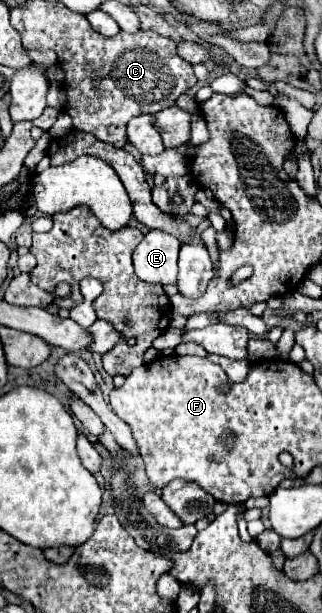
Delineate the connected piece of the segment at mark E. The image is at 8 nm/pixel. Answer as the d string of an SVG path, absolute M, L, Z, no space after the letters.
M149 231L133 251L135 273L149 283L175 283L181 241L165 231Z

